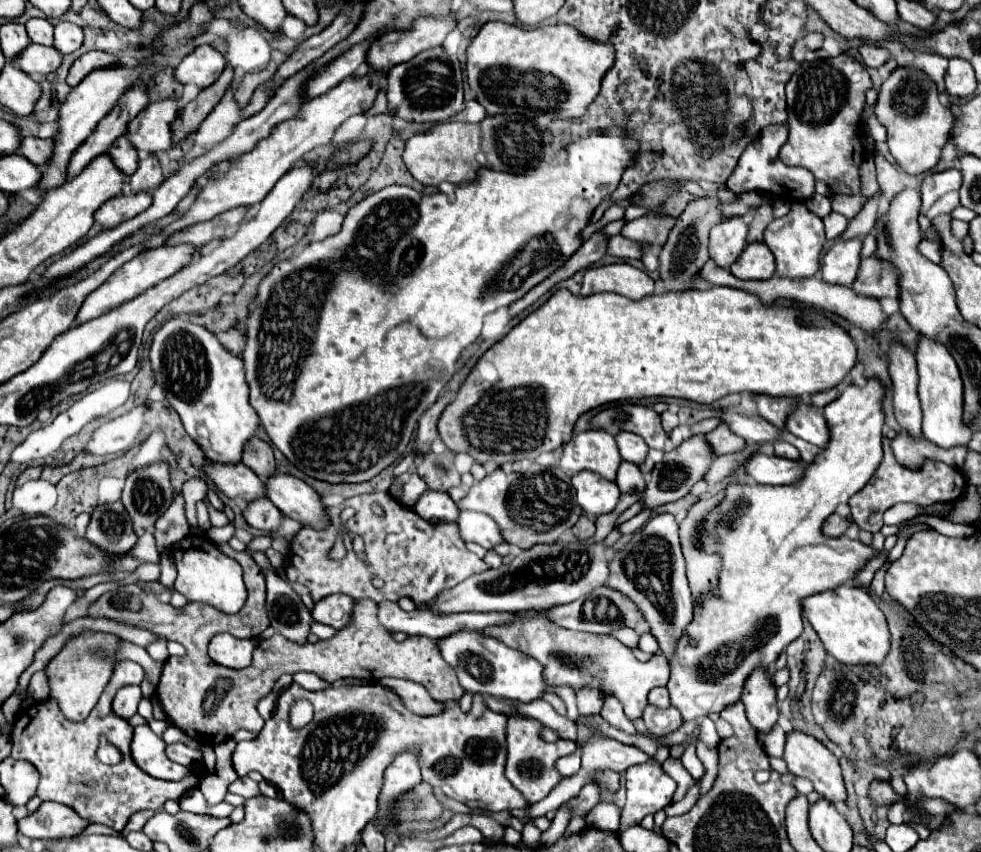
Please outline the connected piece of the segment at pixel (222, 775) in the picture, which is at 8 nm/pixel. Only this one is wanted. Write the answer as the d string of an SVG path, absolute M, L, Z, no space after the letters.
M216 770L216 774L206 776L204 780L200 780L200 790L206 798L208 804L218 804L224 800L228 784L234 782L238 778L236 772L228 772L228 770Z

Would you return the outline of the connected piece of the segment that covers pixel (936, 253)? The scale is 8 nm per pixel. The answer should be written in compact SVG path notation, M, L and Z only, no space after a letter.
M932 238L922 240L922 242L920 242L920 252L924 252L924 256L928 256L934 264L940 264L940 262L942 262L940 240L932 240Z

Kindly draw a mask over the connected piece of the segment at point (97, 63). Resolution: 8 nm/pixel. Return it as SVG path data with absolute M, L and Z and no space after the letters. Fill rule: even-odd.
M86 52L82 54L72 66L70 66L70 72L68 72L68 78L66 78L66 84L68 86L78 86L80 80L92 72L92 68L102 68L104 64L116 64L116 58L106 54L106 52Z

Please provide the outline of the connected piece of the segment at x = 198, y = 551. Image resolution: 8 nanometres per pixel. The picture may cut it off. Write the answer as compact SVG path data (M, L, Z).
M176 542L170 548L170 554L174 558L174 564L178 568L178 578L174 588L184 594L190 602L204 602L214 608L220 608L226 614L236 614L244 602L246 602L246 586L242 580L242 566L230 558L224 556L218 548L202 550L202 548L186 548L180 554L180 542Z

